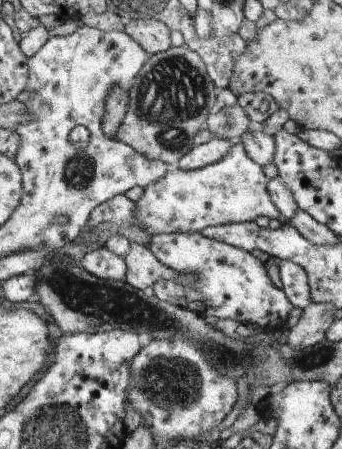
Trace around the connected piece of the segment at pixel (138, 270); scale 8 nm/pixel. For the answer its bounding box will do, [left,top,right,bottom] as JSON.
[125,242,175,293]

